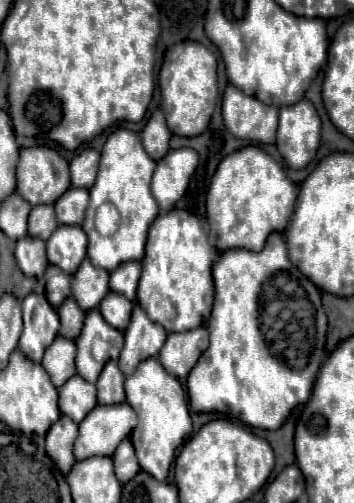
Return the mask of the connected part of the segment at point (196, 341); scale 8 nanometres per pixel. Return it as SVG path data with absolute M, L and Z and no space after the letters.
M198 327L196 331L170 333L164 347L160 349L158 359L170 375L184 379L206 349L208 349L208 331L206 327Z

